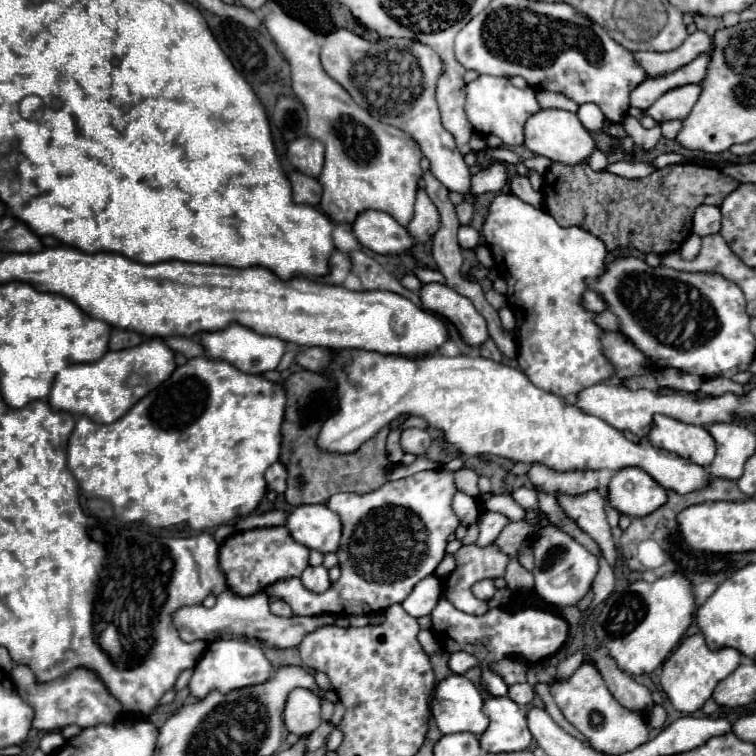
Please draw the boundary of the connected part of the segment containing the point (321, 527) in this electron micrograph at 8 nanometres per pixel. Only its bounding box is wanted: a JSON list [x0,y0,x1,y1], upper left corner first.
[286,504,342,554]

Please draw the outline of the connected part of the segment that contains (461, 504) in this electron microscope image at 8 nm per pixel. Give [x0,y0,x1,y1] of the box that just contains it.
[452,492,480,526]

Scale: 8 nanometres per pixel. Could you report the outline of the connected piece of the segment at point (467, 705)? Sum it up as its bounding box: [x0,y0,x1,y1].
[432,674,488,736]

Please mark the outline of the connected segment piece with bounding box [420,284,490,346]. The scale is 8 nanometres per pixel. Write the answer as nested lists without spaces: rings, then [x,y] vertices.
[[[424,284],[420,298],[424,310],[450,320],[466,344],[482,346],[482,342],[490,338],[486,320],[478,314],[478,310],[474,310],[474,304],[466,296],[450,290],[444,284]]]

